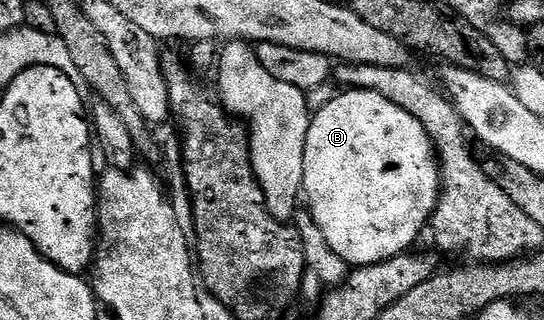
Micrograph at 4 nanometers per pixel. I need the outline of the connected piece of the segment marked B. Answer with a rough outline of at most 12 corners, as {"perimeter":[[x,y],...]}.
{"perimeter":[[377,92],[315,109],[304,190],[350,266],[402,256],[442,181]]}

